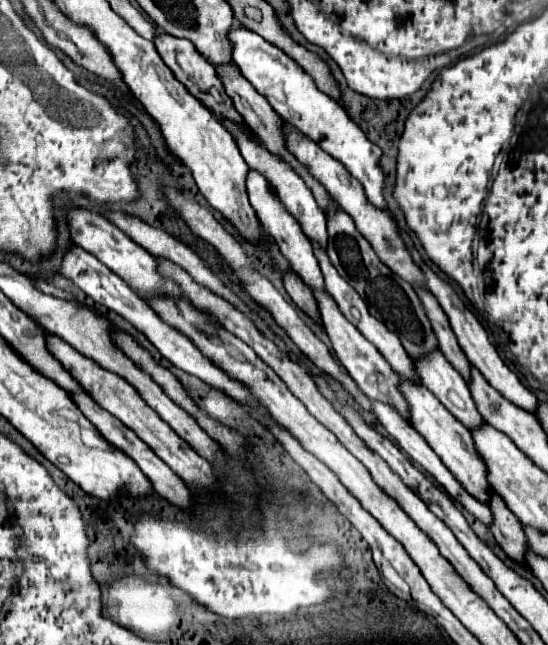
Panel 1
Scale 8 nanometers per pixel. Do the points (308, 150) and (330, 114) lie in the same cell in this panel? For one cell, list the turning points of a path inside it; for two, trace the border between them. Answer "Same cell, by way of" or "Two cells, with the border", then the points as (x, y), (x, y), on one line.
Two cells, with the border (282, 121), (295, 126), (301, 133), (315, 141), (333, 159), (340, 161), (345, 166), (345, 169), (363, 186), (365, 195), (370, 201)

